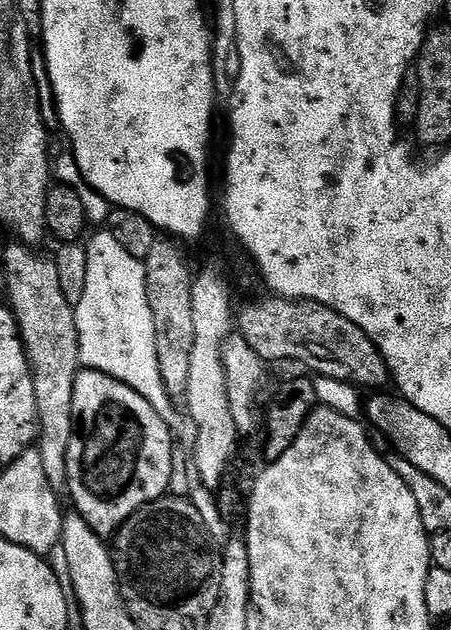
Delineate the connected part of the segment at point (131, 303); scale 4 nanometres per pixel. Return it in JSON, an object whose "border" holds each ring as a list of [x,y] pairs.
{"border":[[[109,233],[95,235],[86,240],[85,246],[89,257],[89,273],[85,273],[85,293],[79,303],[74,304],[74,313],[79,338],[79,361],[86,370],[100,371],[141,393],[153,409],[163,418],[172,436],[176,440],[190,440],[193,435],[191,420],[182,410],[174,407],[172,396],[168,395],[161,377],[161,367],[157,365],[157,333],[153,325],[153,311],[149,309],[149,297],[145,289],[145,269],[140,260],[127,252]]]}

